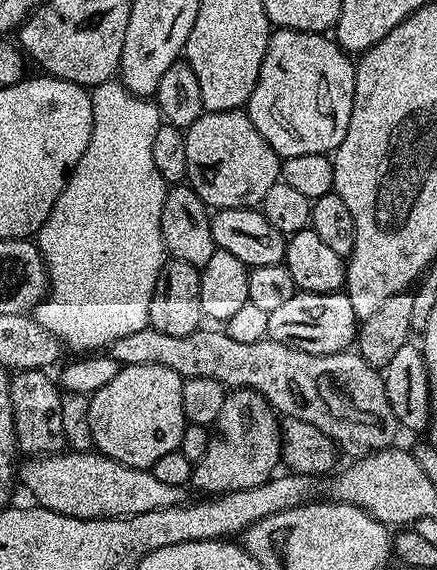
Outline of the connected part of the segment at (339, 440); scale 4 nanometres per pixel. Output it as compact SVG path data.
M146 328L139 332L131 332L131 336L123 336L115 340L107 348L110 358L121 366L138 366L139 364L155 364L171 368L182 378L207 376L211 380L219 380L227 388L235 390L258 390L264 398L273 405L278 415L285 418L307 420L307 424L315 424L319 432L336 442L342 451L345 450L354 459L363 458L367 454L374 454L376 450L387 450L394 445L393 437L399 431L399 423L395 412L391 412L391 404L387 400L384 377L363 360L356 352L342 352L340 354L308 354L288 346L282 342L275 342L265 337L255 344L243 344L239 340L231 340L224 329L202 328L191 332L187 336L167 336L167 332L159 332Z

